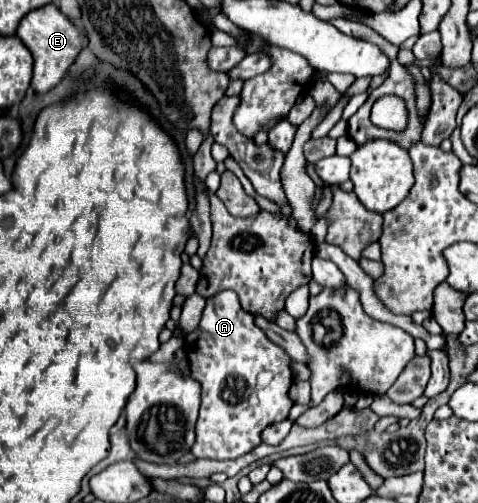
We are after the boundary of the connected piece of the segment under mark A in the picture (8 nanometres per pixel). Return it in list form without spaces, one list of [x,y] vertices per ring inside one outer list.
[[[227,290],[207,300],[203,318],[199,326],[185,336],[183,348],[187,352],[191,376],[201,384],[201,408],[195,428],[197,438],[195,444],[191,446],[191,454],[195,458],[213,458],[213,460],[239,458],[261,444],[259,436],[265,430],[265,426],[287,418],[293,406],[293,400],[289,398],[289,388],[293,384],[293,372],[291,372],[293,360],[283,348],[271,342],[265,336],[265,332],[255,324],[255,318],[241,308],[235,292]]]

